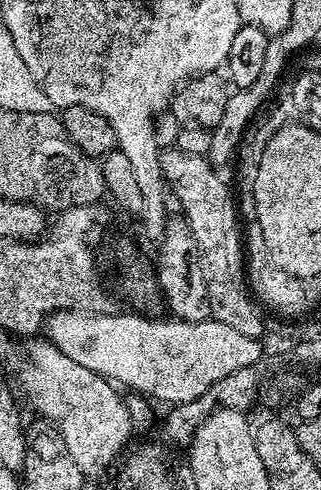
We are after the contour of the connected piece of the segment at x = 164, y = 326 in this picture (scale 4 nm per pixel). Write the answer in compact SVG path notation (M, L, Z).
M59 309L47 318L47 337L53 346L67 359L75 359L75 363L87 367L87 371L95 371L99 376L118 386L133 389L136 394L157 401L180 403L190 401L206 393L212 385L219 383L231 375L231 371L239 371L243 367L257 365L262 360L262 342L255 337L243 335L240 331L227 327L227 323L215 320L208 321L152 321L152 316L116 313L86 313L83 309Z

